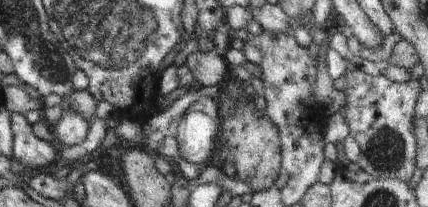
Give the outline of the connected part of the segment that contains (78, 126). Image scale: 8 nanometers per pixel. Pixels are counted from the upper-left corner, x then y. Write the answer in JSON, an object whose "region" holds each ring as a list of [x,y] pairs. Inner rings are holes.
{"region":[[[70,109],[65,111],[56,124],[48,125],[49,131],[62,143],[62,147],[78,145],[86,139],[90,123],[82,115]]]}

